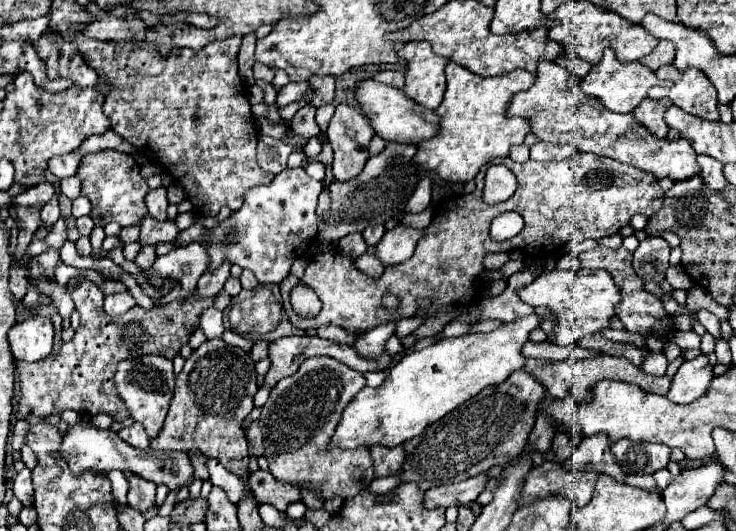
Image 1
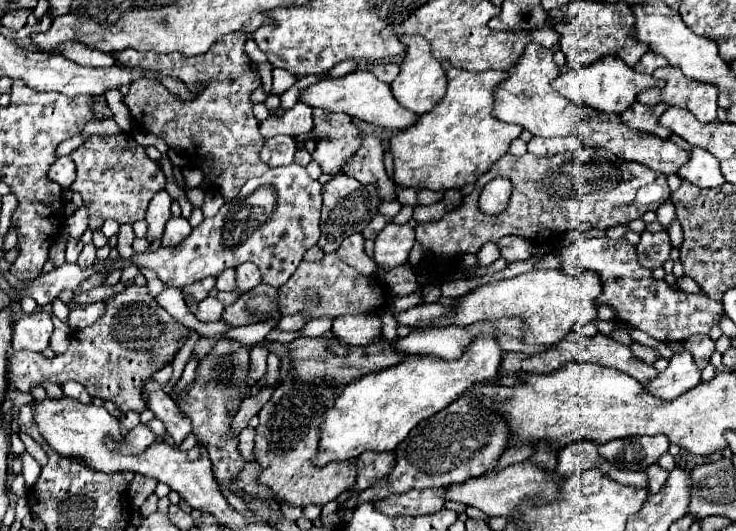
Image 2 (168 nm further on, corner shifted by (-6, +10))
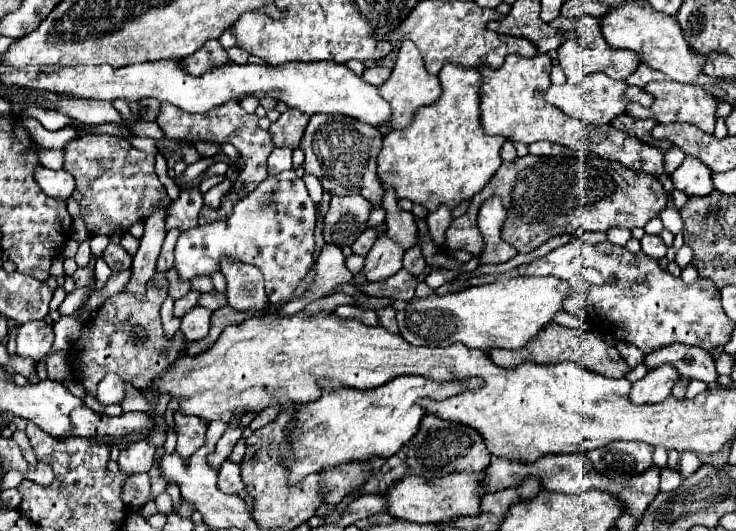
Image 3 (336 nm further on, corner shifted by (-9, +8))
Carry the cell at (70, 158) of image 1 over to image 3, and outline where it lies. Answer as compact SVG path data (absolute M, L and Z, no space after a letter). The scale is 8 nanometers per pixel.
M39 167L35 171L35 181L49 197L55 197L55 199L67 199L75 189L75 179L65 169L53 171L47 167Z

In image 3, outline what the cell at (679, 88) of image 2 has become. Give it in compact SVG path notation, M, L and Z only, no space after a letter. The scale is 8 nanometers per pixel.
M665 79L647 83L645 91L655 97L653 117L659 123L687 121L705 133L713 133L717 99L705 89Z

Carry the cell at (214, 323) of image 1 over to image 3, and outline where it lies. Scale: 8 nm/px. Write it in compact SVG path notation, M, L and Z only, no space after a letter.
M193 307L183 319L181 319L181 331L187 341L199 341L209 333L209 321L213 311L207 307Z

